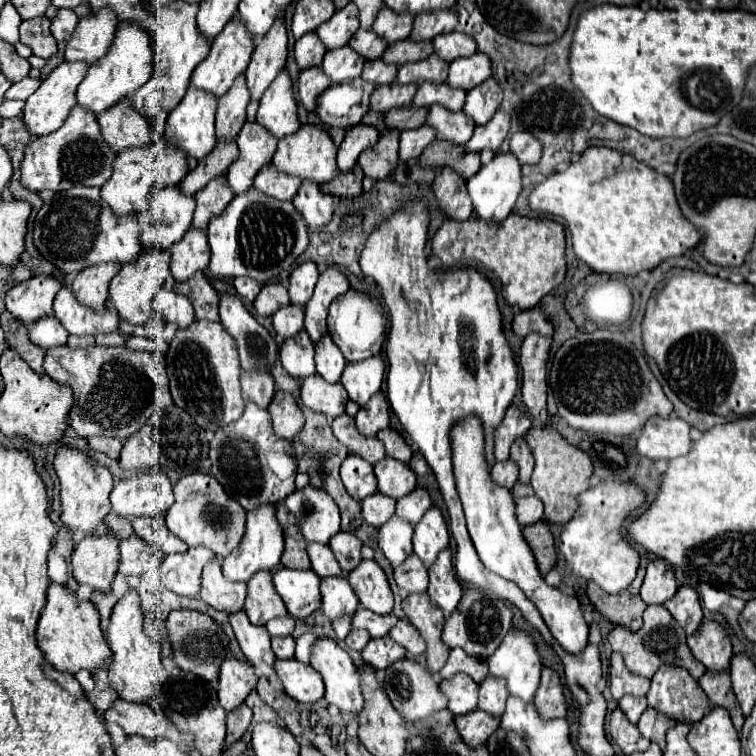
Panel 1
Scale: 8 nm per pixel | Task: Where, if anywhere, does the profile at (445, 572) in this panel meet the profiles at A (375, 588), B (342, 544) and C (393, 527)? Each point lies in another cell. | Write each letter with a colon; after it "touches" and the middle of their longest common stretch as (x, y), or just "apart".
A: apart
B: apart
C: apart

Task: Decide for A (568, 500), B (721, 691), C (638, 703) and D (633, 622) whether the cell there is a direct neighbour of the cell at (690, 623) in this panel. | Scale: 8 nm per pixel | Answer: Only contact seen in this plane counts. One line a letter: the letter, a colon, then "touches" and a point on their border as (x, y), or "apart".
A: apart
B: apart
C: apart
D: apart

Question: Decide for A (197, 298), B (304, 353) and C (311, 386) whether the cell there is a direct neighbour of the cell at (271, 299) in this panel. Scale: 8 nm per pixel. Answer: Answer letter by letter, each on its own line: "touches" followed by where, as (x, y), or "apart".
A: apart
B: apart
C: apart

